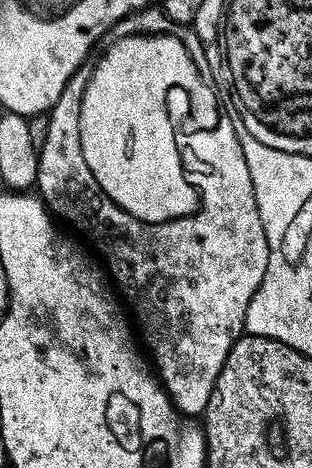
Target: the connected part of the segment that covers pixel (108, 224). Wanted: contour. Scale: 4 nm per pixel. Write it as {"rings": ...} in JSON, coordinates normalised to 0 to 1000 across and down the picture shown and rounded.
{"rings":[[[269,132],[228,160],[221,175],[208,175],[183,218],[157,233],[157,286],[144,286],[144,312],[122,318],[119,410],[167,464],[231,479],[343,553],[340,579],[349,590],[356,579],[353,596],[362,607],[369,596],[365,613],[378,630],[410,632],[433,647],[455,733],[465,744],[471,733],[481,776],[513,821],[535,835],[535,848],[587,887],[638,893],[663,874],[670,842],[683,842],[683,825],[721,782],[744,735],[782,716],[798,645],[824,628],[837,594],[849,594],[849,568],[862,568],[862,517],[849,509],[849,483],[824,449],[811,380],[798,380],[798,355],[785,346],[785,329],[772,329],[772,303],[760,303],[760,286],[747,286],[737,252],[705,254],[689,291],[663,291],[663,299],[651,299],[651,291],[615,291],[606,280],[574,291],[587,359],[593,365],[612,359],[612,376],[625,376],[615,395],[638,408],[641,427],[663,419],[663,453],[702,453],[702,470],[740,470],[740,530],[728,530],[728,538],[612,538],[612,521],[625,521],[625,530],[651,521],[651,470],[638,470],[625,487],[612,487],[612,479],[564,479],[548,470],[548,487],[535,487],[526,479],[446,470],[375,440],[375,432],[362,432],[362,423],[324,406],[311,380],[298,380],[298,363],[285,363],[260,321],[253,222],[266,216],[292,147],[295,139]]]}

